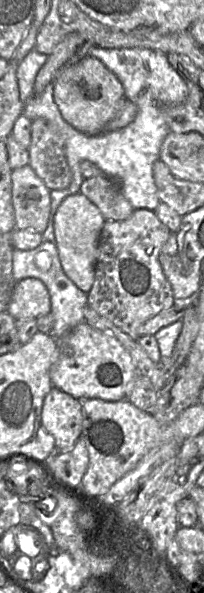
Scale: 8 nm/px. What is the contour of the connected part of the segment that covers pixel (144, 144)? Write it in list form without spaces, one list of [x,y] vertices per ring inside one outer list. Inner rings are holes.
[[[94,46],[89,50],[88,55],[100,60],[117,76],[123,86],[125,98],[137,106],[137,114],[130,124],[121,129],[90,136],[69,125],[53,102],[46,103],[35,110],[23,109],[22,114],[28,119],[45,118],[56,124],[59,131],[65,135],[65,155],[72,173],[72,181],[66,189],[50,191],[49,220],[53,220],[64,194],[74,194],[80,191],[84,180],[79,167],[81,160],[96,164],[105,176],[119,186],[121,193],[134,209],[155,211],[161,201],[153,178],[153,164],[160,159],[161,145],[170,131],[162,114],[162,107],[183,104],[188,97],[187,85],[170,65],[166,54],[160,51],[148,48],[108,49]]]

